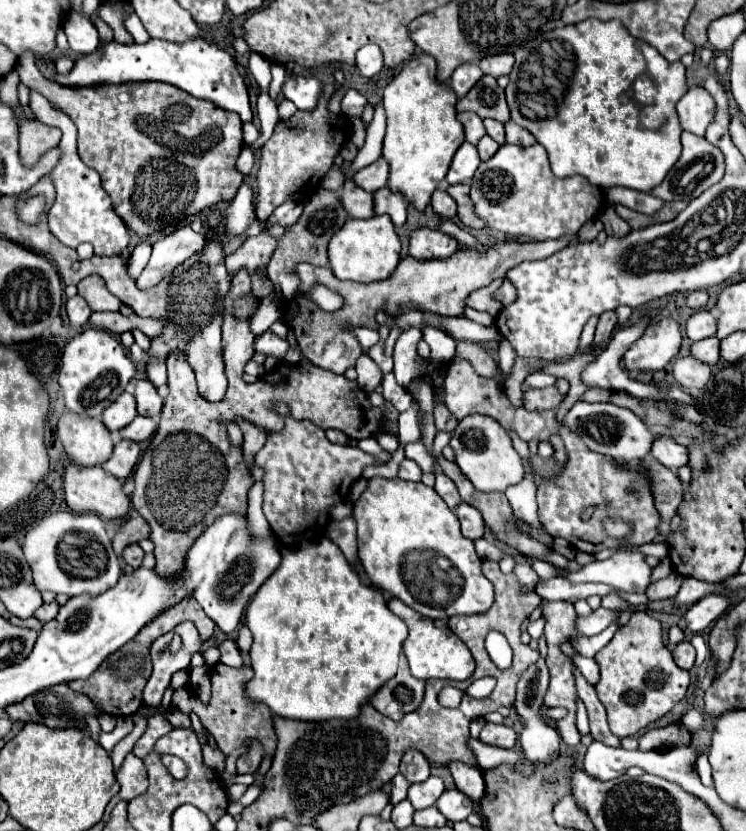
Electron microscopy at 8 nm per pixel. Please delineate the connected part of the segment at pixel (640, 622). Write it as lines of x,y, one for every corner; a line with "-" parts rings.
635,611
629,623
617,629
613,639
595,655
595,661
601,669
595,691
607,709
609,729
617,737
635,735
671,711
673,705
685,697
691,681
689,671
677,667
671,651
665,647
661,623
647,611

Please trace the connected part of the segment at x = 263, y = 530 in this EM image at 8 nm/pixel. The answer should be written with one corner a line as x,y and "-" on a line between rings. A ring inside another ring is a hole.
261,481
255,483
249,491
249,511
247,511
247,521
249,521
249,531
255,535
255,539
265,539
271,535
269,523
265,523
265,515
261,511
261,501
263,501
263,491
261,491

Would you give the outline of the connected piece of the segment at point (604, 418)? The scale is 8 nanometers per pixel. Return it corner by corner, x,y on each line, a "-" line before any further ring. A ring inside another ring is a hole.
577,401
565,415
563,425
571,429
583,443
601,455
609,455
617,461
633,463
639,459
645,459
651,451
651,441
657,437
657,433
651,433
649,427
627,407
619,407
613,403
587,403

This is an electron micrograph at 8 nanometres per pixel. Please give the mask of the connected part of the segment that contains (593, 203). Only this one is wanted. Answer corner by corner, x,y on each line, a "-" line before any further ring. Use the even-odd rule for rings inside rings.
539,143
531,147
499,147
499,151
489,161
483,161
475,171
469,197
473,201
475,215
479,215
489,229
511,237
529,237
531,241
577,235
587,221
599,217
605,203
603,191
595,185
591,199
591,183
581,175
557,181
551,173
547,153

